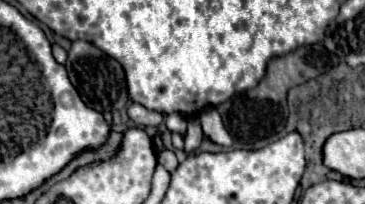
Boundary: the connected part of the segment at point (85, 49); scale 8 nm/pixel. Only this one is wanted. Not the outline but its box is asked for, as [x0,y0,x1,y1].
[66,40,128,114]

